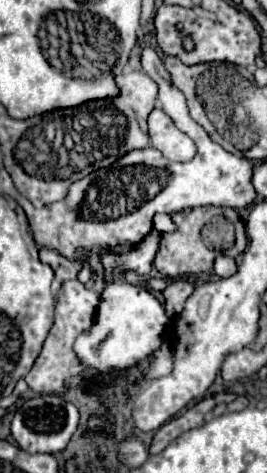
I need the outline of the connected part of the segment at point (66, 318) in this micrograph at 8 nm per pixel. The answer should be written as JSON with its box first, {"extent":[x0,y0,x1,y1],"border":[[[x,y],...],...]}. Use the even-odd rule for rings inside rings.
{"extent":[24,280,100,394],"border":[[[68,280],[56,288],[56,322],[44,342],[44,348],[38,360],[34,362],[32,370],[24,378],[26,384],[34,392],[38,394],[62,394],[64,392],[66,380],[70,378],[70,368],[80,364],[80,358],[74,354],[72,344],[80,334],[84,334],[94,324],[98,304],[100,304],[100,294],[86,288],[86,284],[82,284],[80,280]]]}

